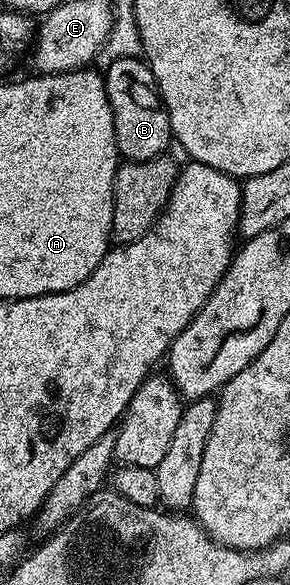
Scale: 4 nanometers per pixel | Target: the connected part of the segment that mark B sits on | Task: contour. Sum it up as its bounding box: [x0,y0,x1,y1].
[105,58,173,161]

